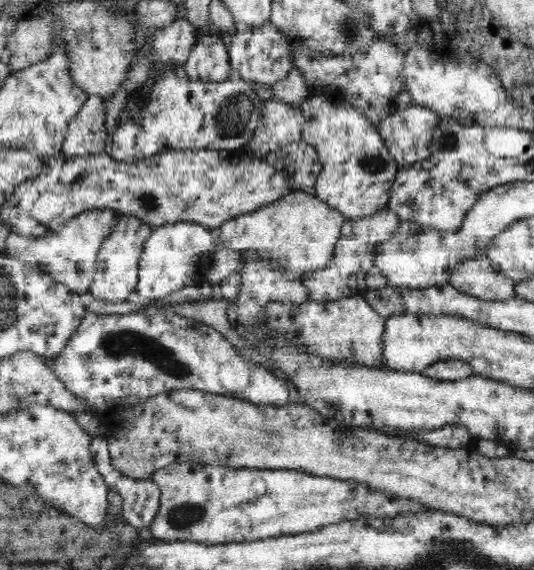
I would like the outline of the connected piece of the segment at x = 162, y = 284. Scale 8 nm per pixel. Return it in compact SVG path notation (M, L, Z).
M179 222L153 228L139 262L137 294L142 301L149 302L201 282L213 264L216 250L213 230L203 224Z

